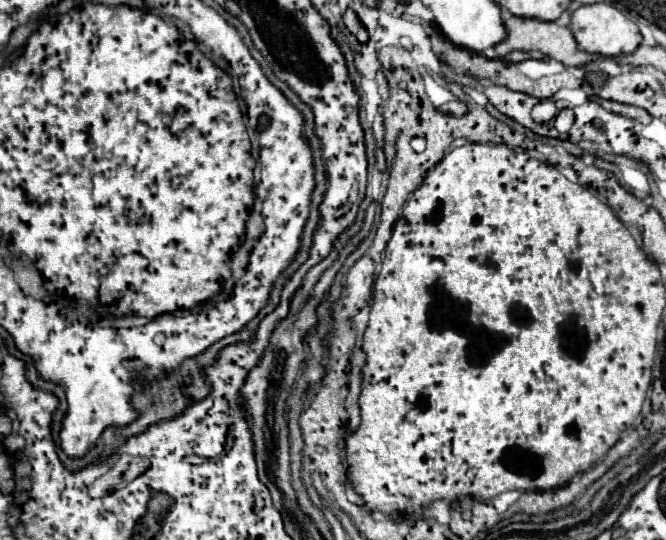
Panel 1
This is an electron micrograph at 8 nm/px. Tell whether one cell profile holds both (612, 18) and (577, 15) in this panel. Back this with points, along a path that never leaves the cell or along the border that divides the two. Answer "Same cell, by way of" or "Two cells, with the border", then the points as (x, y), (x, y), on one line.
Same cell, by way of (595, 21)

